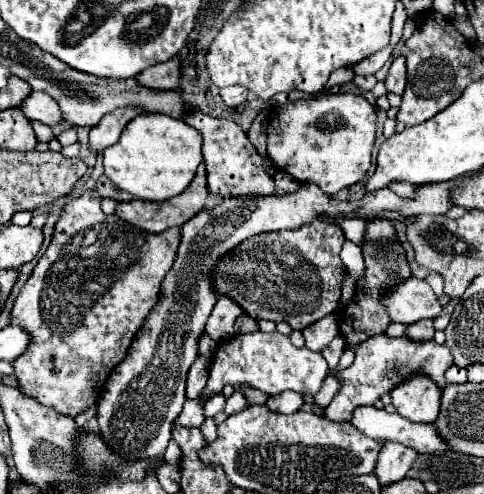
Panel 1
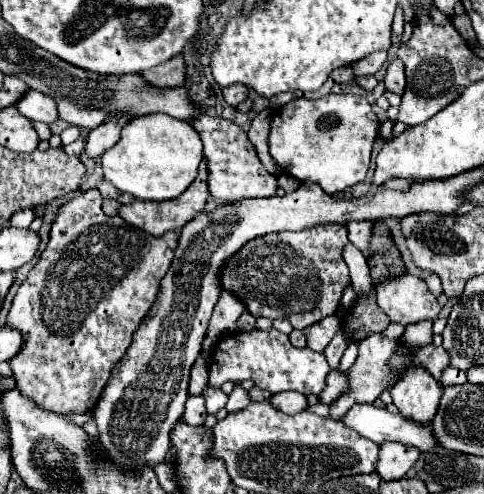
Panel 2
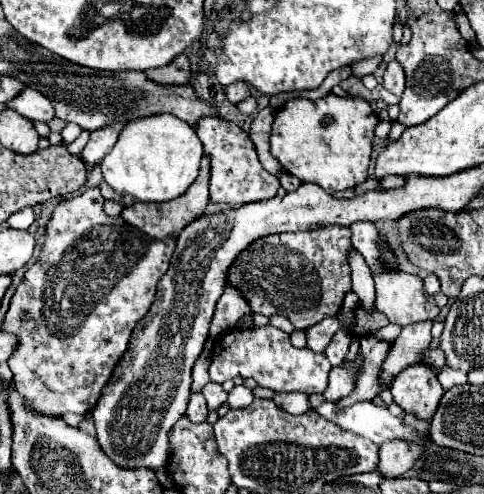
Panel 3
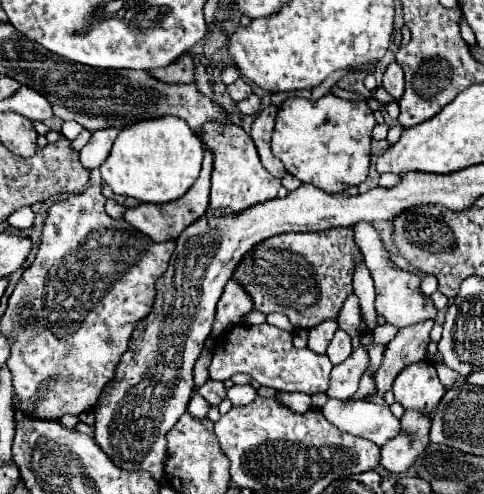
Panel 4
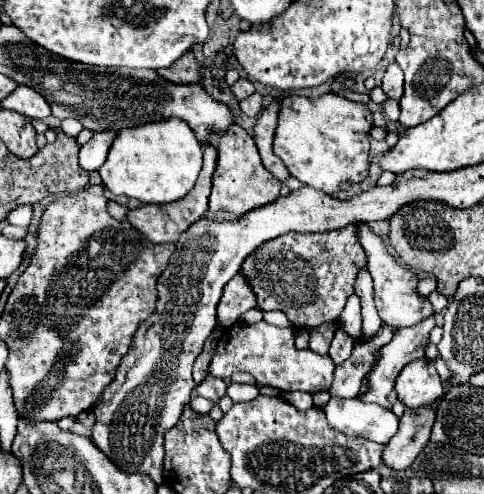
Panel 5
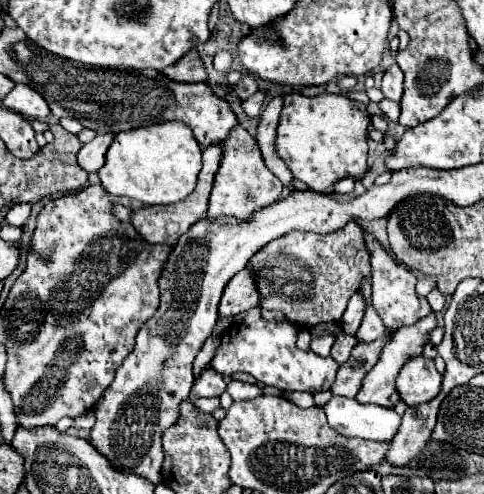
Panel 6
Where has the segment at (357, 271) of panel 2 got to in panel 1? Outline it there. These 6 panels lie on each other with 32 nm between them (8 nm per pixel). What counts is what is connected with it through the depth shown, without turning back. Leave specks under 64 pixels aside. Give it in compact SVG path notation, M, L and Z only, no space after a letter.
M350 240L344 242L344 248L340 252L340 260L342 264L348 268L350 276L358 282L364 274L364 260L362 260L362 250L358 244L352 244Z

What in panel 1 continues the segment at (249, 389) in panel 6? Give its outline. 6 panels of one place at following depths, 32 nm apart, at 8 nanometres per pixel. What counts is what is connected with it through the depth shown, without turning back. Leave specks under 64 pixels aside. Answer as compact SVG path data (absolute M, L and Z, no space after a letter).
M234 392L228 400L226 400L226 406L224 406L224 412L230 416L230 414L234 414L234 412L240 412L240 410L244 410L248 406L248 402L246 402L246 398L240 394L240 392Z

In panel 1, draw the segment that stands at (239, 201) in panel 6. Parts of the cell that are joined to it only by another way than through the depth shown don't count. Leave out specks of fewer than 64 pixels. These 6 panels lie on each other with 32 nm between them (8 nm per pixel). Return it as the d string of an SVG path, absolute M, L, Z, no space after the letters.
M192 108L188 116L184 116L184 122L196 128L204 136L202 154L206 164L206 176L208 176L208 188L212 194L218 194L222 198L226 196L268 196L274 194L274 180L266 174L262 168L262 158L248 140L246 132L232 120L218 120L212 116L204 116L198 108Z

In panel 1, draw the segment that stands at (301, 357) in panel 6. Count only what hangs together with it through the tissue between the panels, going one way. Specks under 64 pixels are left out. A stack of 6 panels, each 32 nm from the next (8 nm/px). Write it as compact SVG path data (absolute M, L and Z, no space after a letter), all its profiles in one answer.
M250 332L250 334L238 334L232 340L218 346L214 362L210 366L210 378L206 388L202 390L200 404L206 404L208 398L214 394L220 394L226 384L248 384L250 388L256 388L268 396L276 396L284 390L292 390L298 394L316 394L322 386L322 380L328 374L328 364L322 358L322 354L316 354L308 348L296 348L292 346L290 338L280 332Z

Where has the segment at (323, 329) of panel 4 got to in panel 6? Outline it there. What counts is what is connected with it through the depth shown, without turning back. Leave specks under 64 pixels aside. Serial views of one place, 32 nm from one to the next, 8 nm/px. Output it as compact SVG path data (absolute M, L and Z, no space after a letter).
M324 334L324 336L312 336L312 342L310 342L310 350L320 354L320 356L328 356L330 354L330 348L334 344L334 336L332 334Z

